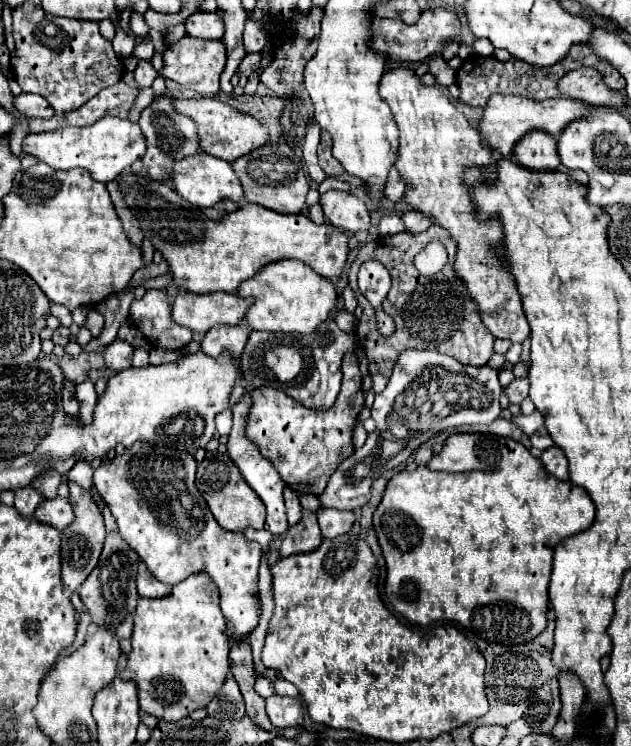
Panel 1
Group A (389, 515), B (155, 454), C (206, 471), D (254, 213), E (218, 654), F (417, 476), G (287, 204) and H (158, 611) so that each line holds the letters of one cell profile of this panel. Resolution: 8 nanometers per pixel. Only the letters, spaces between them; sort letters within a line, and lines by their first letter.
A F
B
C
D
E H
G

